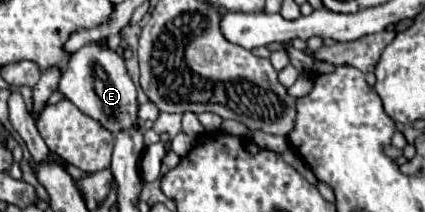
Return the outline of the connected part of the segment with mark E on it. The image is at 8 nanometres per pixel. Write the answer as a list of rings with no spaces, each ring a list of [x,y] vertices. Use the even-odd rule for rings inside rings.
[[[90,42],[84,44],[78,52],[74,52],[68,60],[66,72],[62,74],[60,88],[68,100],[74,100],[82,112],[94,116],[100,124],[106,124],[110,132],[118,132],[122,128],[130,128],[130,124],[138,122],[138,100],[136,86],[124,66],[124,60],[118,52],[114,52],[106,42]]]

